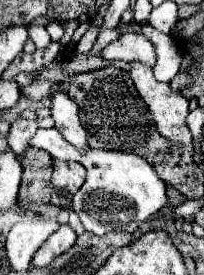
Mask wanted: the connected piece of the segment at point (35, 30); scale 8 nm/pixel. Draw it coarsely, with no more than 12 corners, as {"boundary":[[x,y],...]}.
{"boundary":[[29,25],[29,39],[39,49],[51,43],[45,27]]}

